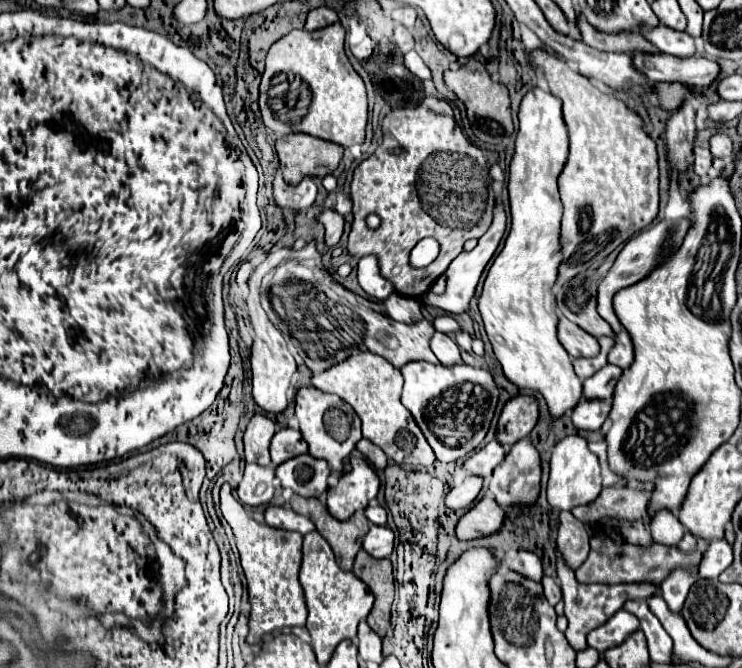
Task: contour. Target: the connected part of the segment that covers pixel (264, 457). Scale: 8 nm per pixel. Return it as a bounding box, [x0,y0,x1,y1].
[245,414,275,464]

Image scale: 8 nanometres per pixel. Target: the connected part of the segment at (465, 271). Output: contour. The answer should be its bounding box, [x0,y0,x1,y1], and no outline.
[429,210,505,312]

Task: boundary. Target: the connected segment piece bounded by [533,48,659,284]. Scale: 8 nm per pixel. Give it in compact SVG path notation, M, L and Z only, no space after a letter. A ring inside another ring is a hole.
M537 48L533 62L545 70L551 94L563 100L563 118L569 130L569 158L559 174L565 212L561 226L563 262L557 276L559 284L567 284L575 276L589 274L615 248L655 220L659 206L657 150L643 132L639 114L573 72L561 56Z

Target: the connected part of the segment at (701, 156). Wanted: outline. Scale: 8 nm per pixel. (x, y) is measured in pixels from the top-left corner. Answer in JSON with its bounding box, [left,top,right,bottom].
[693,146,711,176]

